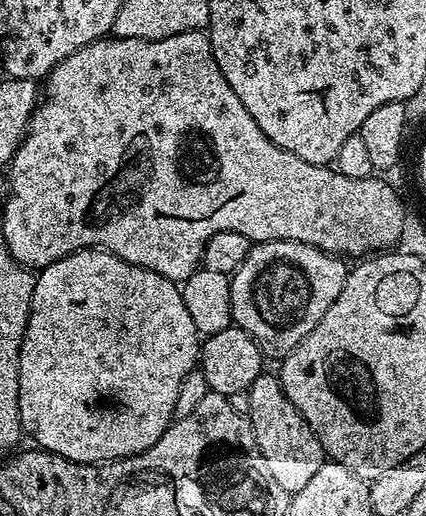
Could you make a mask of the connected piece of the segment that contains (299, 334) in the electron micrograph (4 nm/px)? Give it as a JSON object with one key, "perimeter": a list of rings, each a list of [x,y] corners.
{"perimeter":[[[257,242],[252,245],[249,256],[241,260],[241,268],[237,268],[231,279],[231,321],[241,327],[264,352],[268,359],[282,360],[287,357],[313,328],[317,328],[317,320],[329,312],[333,300],[341,296],[341,288],[345,288],[345,280],[349,273],[342,257],[326,254],[324,250],[313,248],[300,242]]]}

